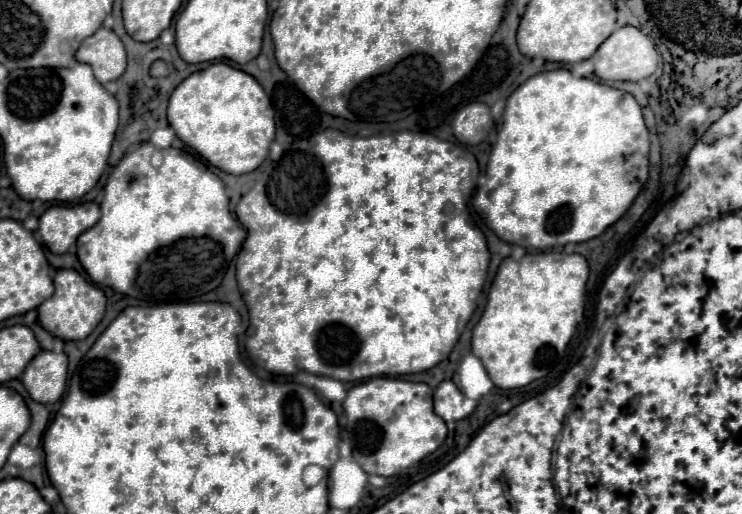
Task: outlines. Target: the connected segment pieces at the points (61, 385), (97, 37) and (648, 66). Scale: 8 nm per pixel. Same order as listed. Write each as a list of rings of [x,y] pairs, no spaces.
[[[48,350],[38,352],[22,374],[22,384],[28,396],[40,404],[54,404],[62,398],[66,388],[66,354]]]
[[[106,28],[96,30],[80,44],[76,52],[76,60],[92,66],[94,76],[100,84],[118,80],[126,70],[124,44],[112,30]]]
[[[622,26],[598,48],[598,52],[592,56],[592,62],[594,62],[596,76],[602,80],[638,82],[638,80],[644,80],[650,74],[654,74],[654,70],[658,66],[658,52],[656,52],[654,42],[648,36],[644,36],[638,28]]]

